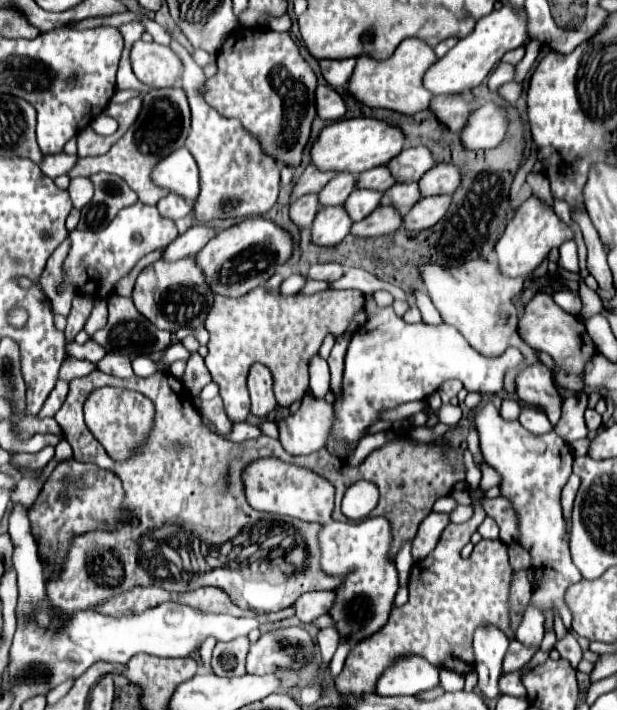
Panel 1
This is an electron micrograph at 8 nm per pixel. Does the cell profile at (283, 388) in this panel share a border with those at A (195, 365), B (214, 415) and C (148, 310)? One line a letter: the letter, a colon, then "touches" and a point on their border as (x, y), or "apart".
A: touches (207, 369)
B: touches (225, 409)
C: touches (210, 309)

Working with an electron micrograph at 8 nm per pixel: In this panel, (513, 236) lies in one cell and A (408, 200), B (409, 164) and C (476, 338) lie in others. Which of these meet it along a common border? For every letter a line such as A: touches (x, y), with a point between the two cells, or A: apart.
A: apart
B: apart
C: touches (508, 275)

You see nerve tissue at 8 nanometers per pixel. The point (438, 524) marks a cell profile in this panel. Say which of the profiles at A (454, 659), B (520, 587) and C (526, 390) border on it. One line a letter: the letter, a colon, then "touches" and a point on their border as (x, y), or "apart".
A: touches (436, 545)
B: apart
C: apart

